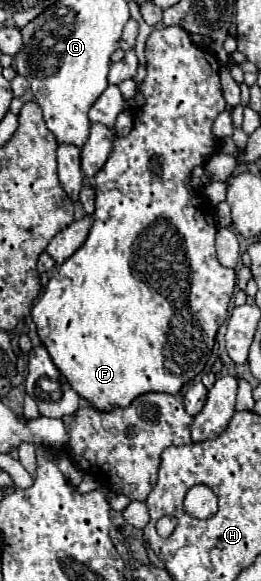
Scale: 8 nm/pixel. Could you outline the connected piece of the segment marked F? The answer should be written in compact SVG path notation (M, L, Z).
M169 26L165 30L155 30L145 44L145 58L147 58L147 76L145 82L141 84L141 92L147 98L147 104L143 108L137 108L135 120L133 120L133 130L125 138L115 138L113 152L107 160L107 164L101 168L101 172L95 178L85 178L85 184L97 186L97 200L95 200L95 212L93 212L93 226L89 232L89 238L85 244L71 256L67 258L57 270L53 272L49 284L45 286L43 294L35 302L31 310L31 318L37 324L37 334L41 342L45 344L53 364L61 368L61 374L73 384L73 390L85 398L95 410L99 412L109 412L113 408L125 408L129 406L139 394L147 392L167 392L167 394L179 394L181 388L193 380L197 374L203 372L213 344L215 344L215 334L223 320L227 318L227 308L229 300L233 296L235 288L235 272L231 268L223 268L215 256L215 234L217 234L217 224L213 220L213 210L207 206L201 194L195 194L189 186L189 174L195 166L203 166L207 158L215 152L217 140L211 134L211 126L215 118L225 110L225 98L221 92L219 84L219 62L215 56L201 46L195 46L189 38L189 34L181 26Z

